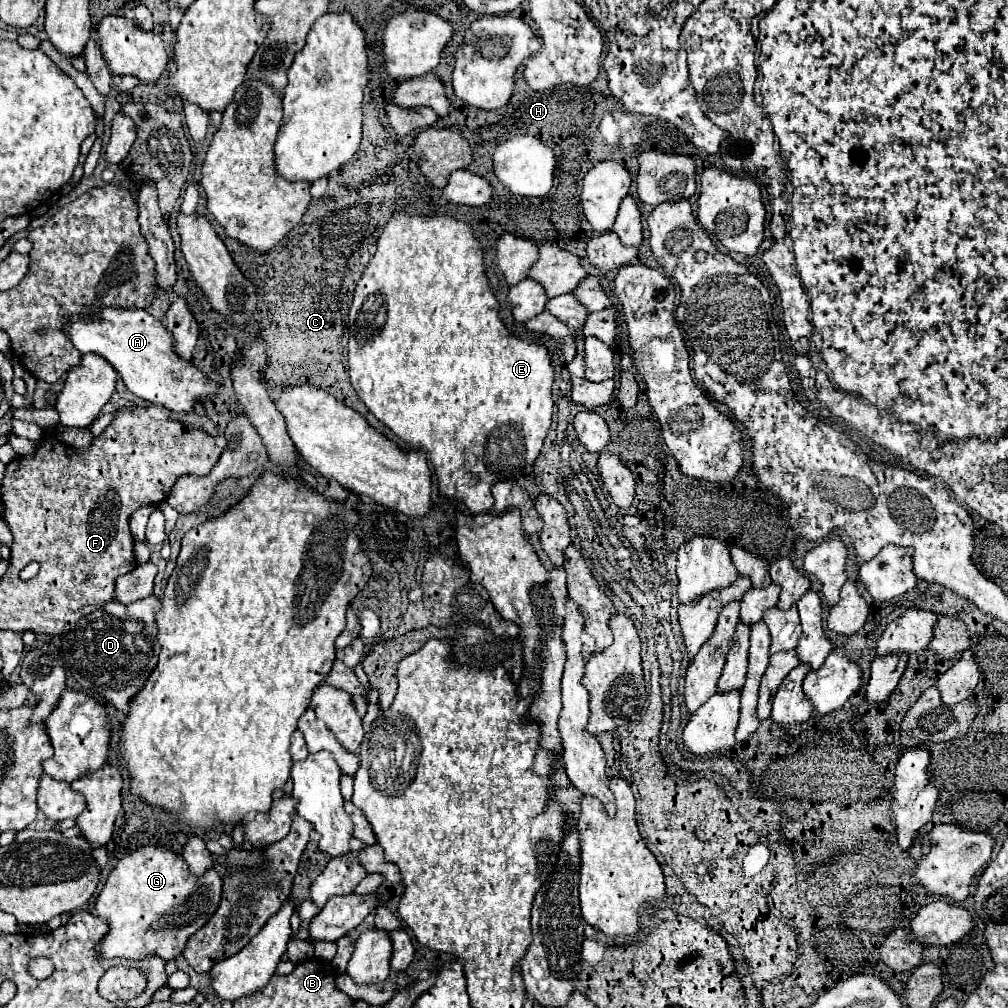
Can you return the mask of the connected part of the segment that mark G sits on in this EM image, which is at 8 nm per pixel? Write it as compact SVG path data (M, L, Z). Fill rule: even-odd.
M141 847L125 855L109 873L95 901L93 913L109 921L109 931L103 937L103 943L95 947L97 957L145 959L155 953L163 961L175 959L183 951L187 939L217 911L221 885L223 879L215 869L209 869L203 877L193 877L183 857L163 847ZM177 905L183 905L183 911L177 911Z

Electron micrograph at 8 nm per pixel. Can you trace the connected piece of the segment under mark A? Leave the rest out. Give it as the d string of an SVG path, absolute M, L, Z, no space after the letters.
M103 307L101 309L101 323L85 323L85 325L79 325L83 319L79 317L77 321L69 321L63 331L65 335L69 337L69 341L75 345L75 349L79 349L81 353L97 353L101 355L103 359L107 359L113 369L121 375L125 387L141 397L141 399L147 399L149 403L155 403L155 405L163 405L171 411L179 411L179 413L185 413L185 411L191 411L193 405L197 401L201 401L203 397L209 397L217 391L217 387L213 383L209 383L209 379L197 369L193 367L191 363L187 361L181 361L175 353L173 353L173 337L171 333L165 329L165 325L155 319L153 315L149 315L145 309L119 309L119 307Z

